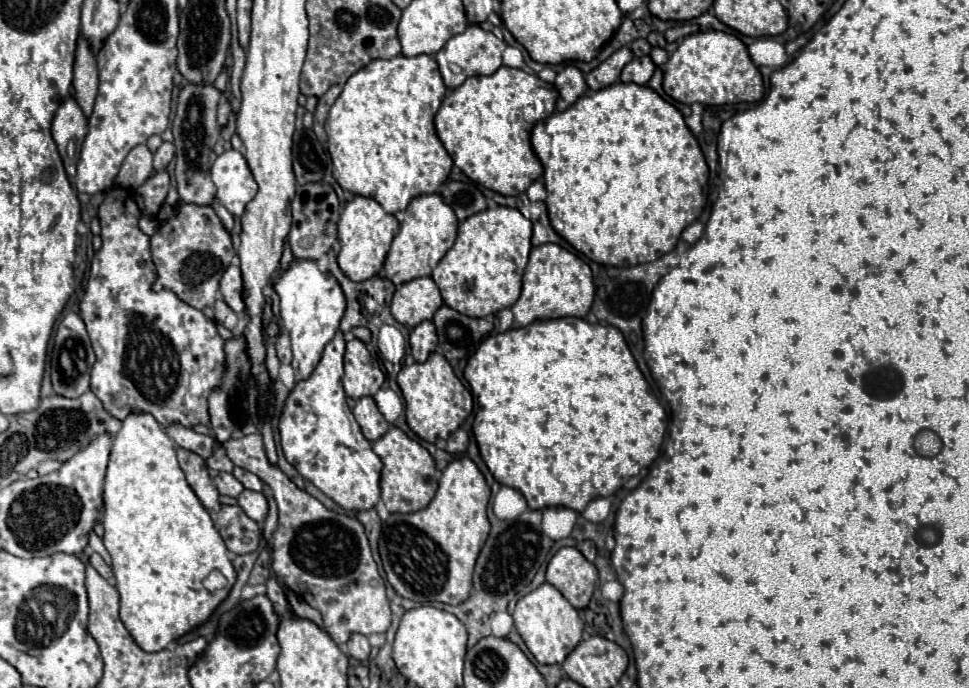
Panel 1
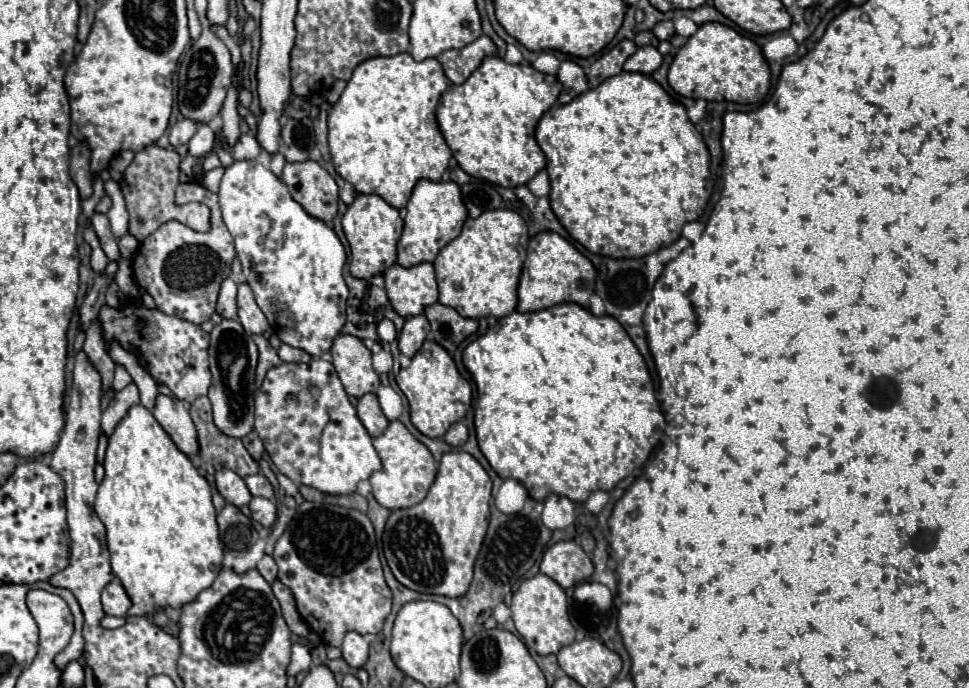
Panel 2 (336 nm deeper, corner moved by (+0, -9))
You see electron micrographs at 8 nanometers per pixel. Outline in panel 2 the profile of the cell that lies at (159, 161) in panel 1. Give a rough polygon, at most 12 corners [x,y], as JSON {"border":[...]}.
{"border":[[183,118],[169,130],[173,148],[187,144],[197,124]]}

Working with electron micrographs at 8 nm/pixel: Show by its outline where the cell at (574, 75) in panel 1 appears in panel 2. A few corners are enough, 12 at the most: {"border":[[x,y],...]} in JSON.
{"border":[[561,62],[557,80],[563,84],[561,102],[589,90],[581,66]]}

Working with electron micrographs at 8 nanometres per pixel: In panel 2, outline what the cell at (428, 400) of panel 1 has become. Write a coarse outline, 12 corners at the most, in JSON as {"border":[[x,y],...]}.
{"border":[[425,340],[395,380],[413,426],[441,438],[471,408],[469,382]]}

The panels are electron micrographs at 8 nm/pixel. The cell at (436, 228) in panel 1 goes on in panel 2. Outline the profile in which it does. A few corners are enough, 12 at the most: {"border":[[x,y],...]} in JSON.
{"border":[[421,180],[407,204],[397,264],[433,262],[467,210],[455,182]]}

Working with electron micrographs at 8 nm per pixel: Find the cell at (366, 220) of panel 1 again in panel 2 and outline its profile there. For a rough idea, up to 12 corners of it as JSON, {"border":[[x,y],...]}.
{"border":[[359,194],[343,232],[351,274],[383,274],[397,260],[399,210]]}

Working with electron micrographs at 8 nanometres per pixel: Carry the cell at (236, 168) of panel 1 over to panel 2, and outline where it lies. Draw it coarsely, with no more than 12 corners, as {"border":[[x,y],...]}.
{"border":[[257,160],[219,206],[281,342],[329,352],[345,250]]}

